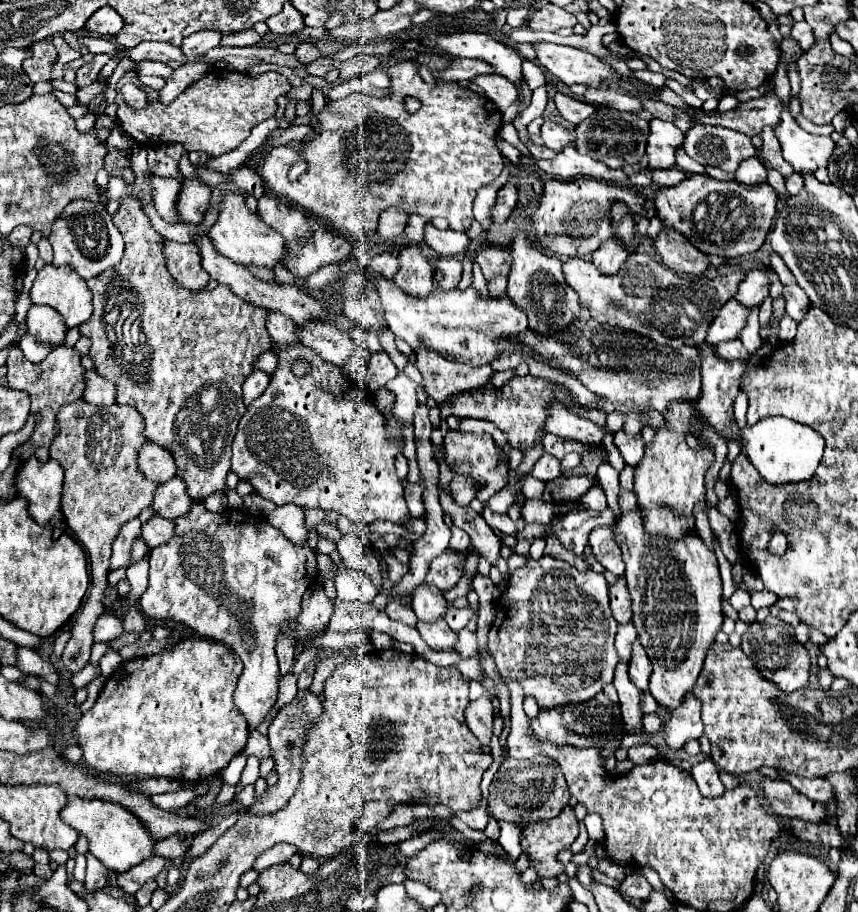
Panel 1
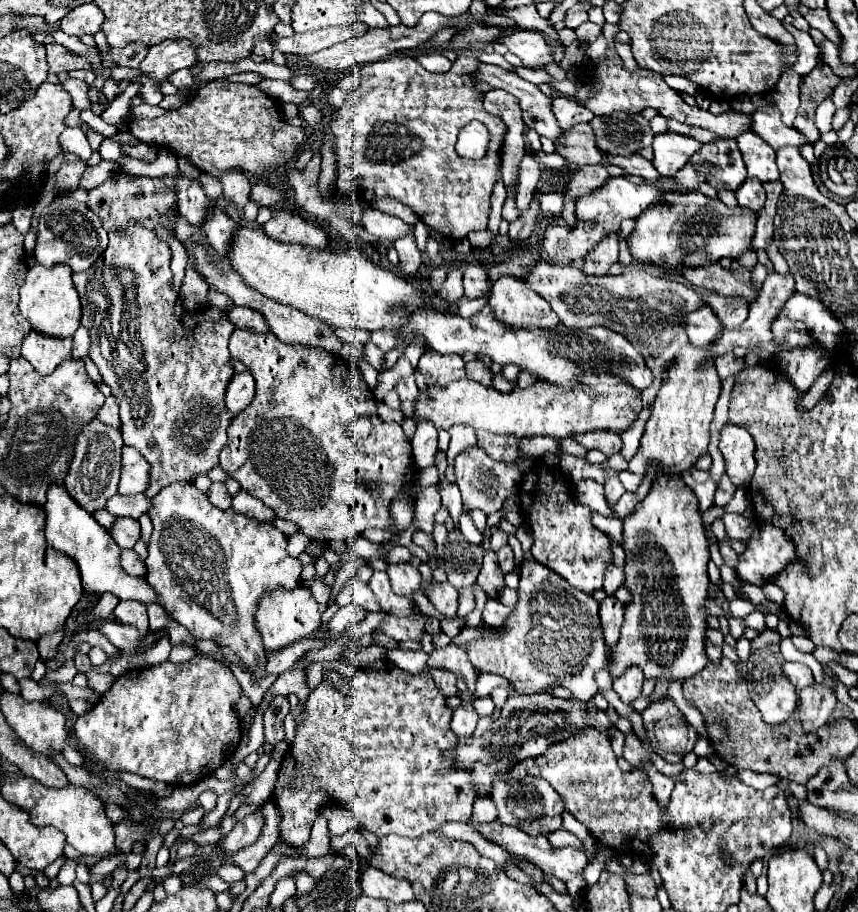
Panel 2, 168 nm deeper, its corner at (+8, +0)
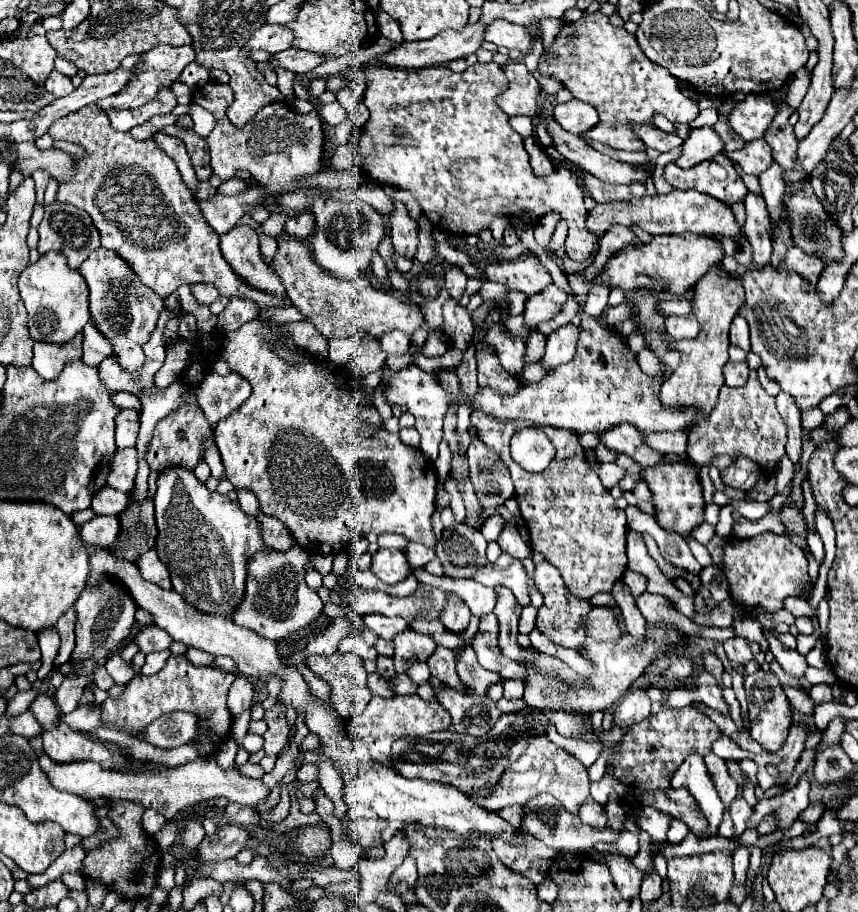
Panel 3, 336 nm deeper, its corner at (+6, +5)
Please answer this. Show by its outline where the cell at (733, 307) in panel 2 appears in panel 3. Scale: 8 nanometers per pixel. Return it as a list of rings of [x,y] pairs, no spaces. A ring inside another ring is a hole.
[[[736,316],[732,320],[732,326],[730,326],[730,342],[740,346],[742,350],[750,350],[750,330],[748,330],[748,322],[744,316]]]

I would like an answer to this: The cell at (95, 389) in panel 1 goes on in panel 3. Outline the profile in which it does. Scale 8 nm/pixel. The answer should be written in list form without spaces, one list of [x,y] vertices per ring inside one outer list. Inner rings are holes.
[[[120,408],[116,416],[116,446],[118,448],[130,448],[136,444],[138,436],[138,416],[130,408]]]

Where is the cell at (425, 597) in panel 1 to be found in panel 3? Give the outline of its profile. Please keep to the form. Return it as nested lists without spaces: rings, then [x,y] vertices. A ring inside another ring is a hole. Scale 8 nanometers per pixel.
[[[380,548],[374,558],[370,570],[386,584],[398,584],[410,574],[410,564],[402,550],[388,550]]]

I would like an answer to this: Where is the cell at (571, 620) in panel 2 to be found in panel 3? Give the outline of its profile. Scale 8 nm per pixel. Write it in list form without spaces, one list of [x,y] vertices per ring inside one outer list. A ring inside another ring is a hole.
[[[548,562],[536,564],[534,568],[534,580],[536,586],[540,590],[540,594],[544,596],[544,604],[538,610],[536,616],[536,628],[552,642],[558,642],[562,648],[572,648],[576,652],[584,650],[584,640],[588,638],[588,628],[584,628],[584,616],[588,616],[588,612],[592,610],[592,604],[588,600],[580,600],[574,598],[568,588],[564,588],[562,576],[560,572],[556,572],[556,568]]]

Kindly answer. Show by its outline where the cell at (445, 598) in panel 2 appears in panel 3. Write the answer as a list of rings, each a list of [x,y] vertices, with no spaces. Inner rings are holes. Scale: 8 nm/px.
[[[448,594],[446,596],[446,606],[440,612],[440,620],[444,622],[444,626],[450,632],[466,630],[470,616],[472,616],[470,608],[466,606],[466,602],[460,596],[456,596],[456,594]]]

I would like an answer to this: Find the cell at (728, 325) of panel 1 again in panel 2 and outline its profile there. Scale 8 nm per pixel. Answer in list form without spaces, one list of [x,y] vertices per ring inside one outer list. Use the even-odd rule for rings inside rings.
[[[698,307],[686,315],[686,335],[688,341],[696,347],[708,347],[714,337],[720,333],[722,323],[714,317],[710,307]]]

